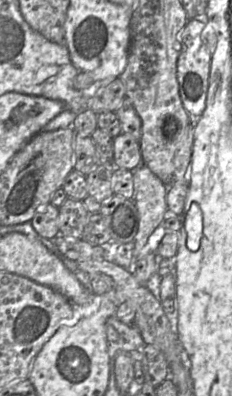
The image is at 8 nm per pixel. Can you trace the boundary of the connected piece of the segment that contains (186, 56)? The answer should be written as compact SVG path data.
M191 19L181 33L177 81L182 104L191 118L199 118L205 108L212 55L202 41L206 24Z

